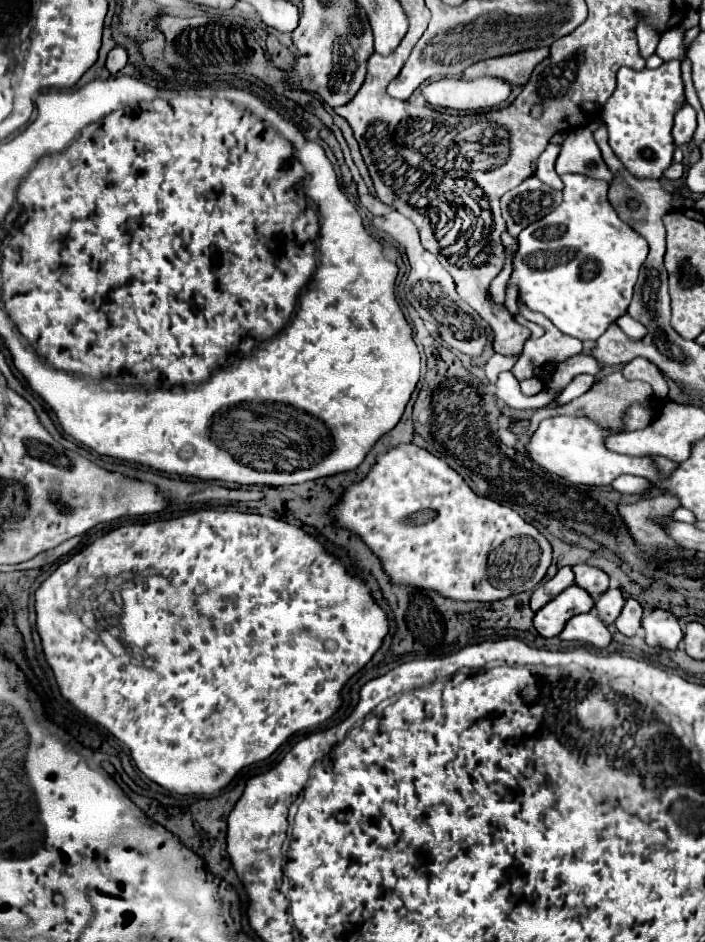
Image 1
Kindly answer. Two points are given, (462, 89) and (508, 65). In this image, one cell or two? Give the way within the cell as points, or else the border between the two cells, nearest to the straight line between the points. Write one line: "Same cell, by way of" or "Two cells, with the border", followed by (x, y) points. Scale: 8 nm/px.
Two cells, with the border (464, 78), (466, 80), (475, 80), (481, 77), (494, 77), (505, 80), (509, 85), (512, 85), (513, 87)

